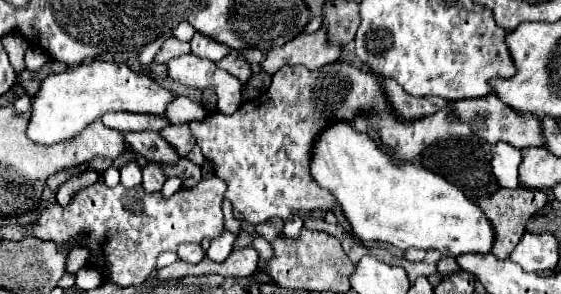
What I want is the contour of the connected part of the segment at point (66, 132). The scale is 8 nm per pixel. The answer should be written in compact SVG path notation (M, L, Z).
M93 59L43 79L39 93L33 97L27 135L35 143L53 145L75 137L83 127L87 127L93 119L103 117L107 111L165 115L171 99L175 99L175 91L159 85L149 75L135 71L125 63Z

